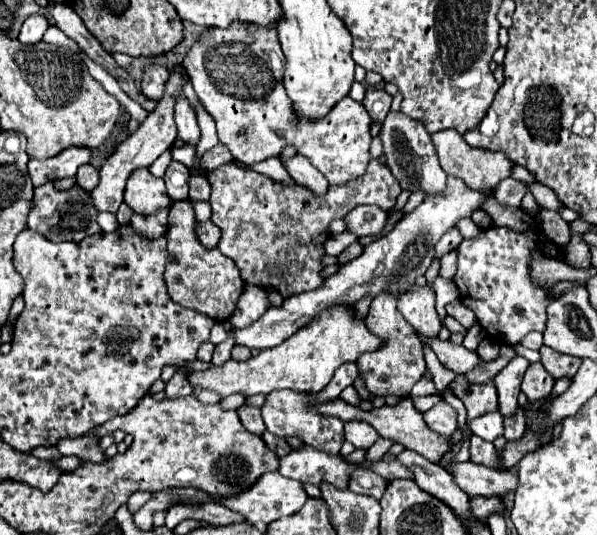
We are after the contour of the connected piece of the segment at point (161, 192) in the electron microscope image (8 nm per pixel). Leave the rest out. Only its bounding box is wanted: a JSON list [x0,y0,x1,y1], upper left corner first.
[125,168,171,216]

